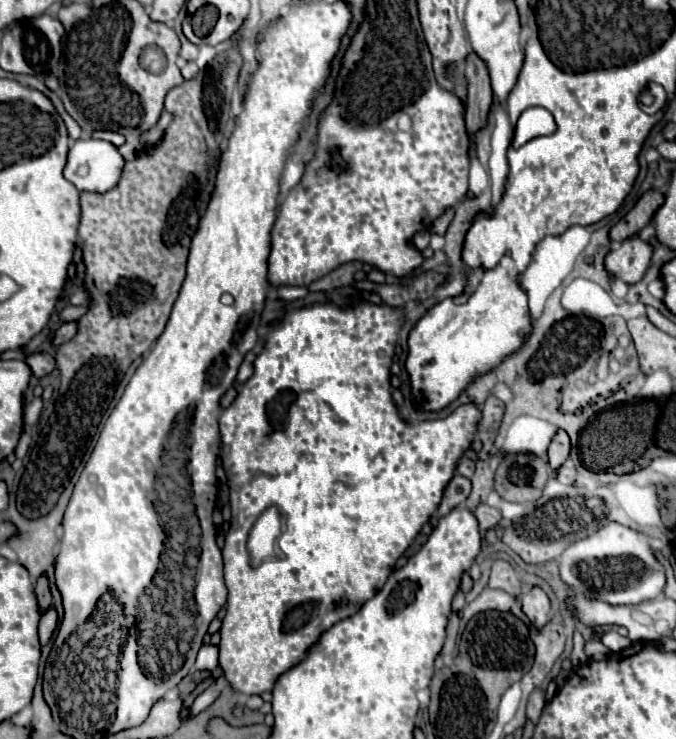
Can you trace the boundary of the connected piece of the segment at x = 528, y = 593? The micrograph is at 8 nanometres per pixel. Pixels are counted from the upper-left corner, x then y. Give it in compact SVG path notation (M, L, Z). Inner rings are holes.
M529 587L525 589L521 595L521 605L525 615L531 619L531 623L535 623L537 627L543 627L549 617L551 617L551 605L549 605L549 597L545 595L545 591L541 587Z

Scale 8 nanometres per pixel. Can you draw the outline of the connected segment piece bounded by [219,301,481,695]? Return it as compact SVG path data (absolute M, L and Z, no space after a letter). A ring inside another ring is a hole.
M317 303L303 309L293 309L285 313L279 325L273 325L265 337L261 337L261 351L253 361L253 375L243 385L241 393L235 401L223 411L219 417L221 429L221 461L227 473L229 497L231 497L231 529L225 537L223 561L225 561L225 583L229 589L227 599L227 615L221 627L221 643L219 643L219 665L225 671L231 687L245 695L261 695L263 691L271 691L277 677L293 669L293 665L301 663L307 657L307 651L319 641L319 637L333 627L337 621L343 621L357 613L365 601L369 601L387 581L389 573L395 567L395 561L405 553L405 549L413 543L421 527L429 521L429 517L437 511L443 493L457 473L459 459L471 447L473 437L477 433L477 425L481 421L481 409L475 403L459 405L457 411L451 411L445 419L435 421L419 421L411 423L401 419L397 405L391 397L391 361L395 355L395 345L399 339L401 323L405 319L403 307L389 307L385 303L357 303L339 307L335 303ZM277 507L285 521L285 531L279 537L279 549L285 553L283 559L267 559L259 567L251 565L251 555L247 551L247 537L257 521L257 517L269 509Z

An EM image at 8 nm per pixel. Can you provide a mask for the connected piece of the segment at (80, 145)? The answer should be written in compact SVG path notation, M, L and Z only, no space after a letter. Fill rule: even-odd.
M79 139L75 145L73 145L73 149L69 151L69 165L67 165L67 171L65 171L65 175L67 175L67 181L71 181L79 191L93 191L93 193L107 193L109 189L113 189L115 185L117 185L117 181L119 181L119 177L121 177L121 171L123 171L123 167L125 167L125 161L123 161L123 157L119 155L119 151L117 151L117 147L115 145L111 145L111 143L91 143L93 139L89 139L89 141L83 141L83 139Z

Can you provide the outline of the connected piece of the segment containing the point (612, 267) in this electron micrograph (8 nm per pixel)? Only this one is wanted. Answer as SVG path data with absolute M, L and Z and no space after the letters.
M633 235L605 257L605 267L611 275L621 277L627 285L631 285L643 279L651 263L651 255L653 247L639 235Z

